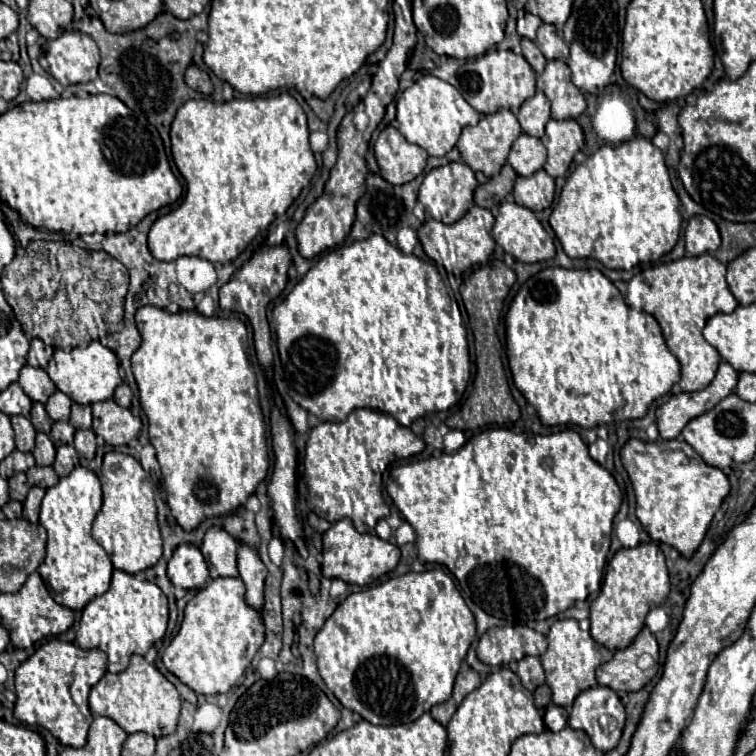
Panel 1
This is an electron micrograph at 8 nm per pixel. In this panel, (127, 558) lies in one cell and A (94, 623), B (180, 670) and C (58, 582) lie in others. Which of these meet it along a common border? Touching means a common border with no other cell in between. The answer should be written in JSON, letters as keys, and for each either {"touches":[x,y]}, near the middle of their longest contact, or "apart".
{"A":{"touches":[124,570]},"B":"apart","C":{"touches":[93,522]}}

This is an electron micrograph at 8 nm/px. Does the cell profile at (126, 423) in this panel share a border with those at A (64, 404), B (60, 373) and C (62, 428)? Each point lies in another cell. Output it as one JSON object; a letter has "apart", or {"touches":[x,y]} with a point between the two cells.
{"A":"apart","B":{"touches":[101,400]},"C":"apart"}

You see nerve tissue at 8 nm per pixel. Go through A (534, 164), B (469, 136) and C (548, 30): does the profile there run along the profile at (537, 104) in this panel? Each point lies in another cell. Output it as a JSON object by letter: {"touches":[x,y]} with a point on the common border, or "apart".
{"A":{"touches":[531,135]},"B":{"touches":[518,122]},"C":"apart"}

